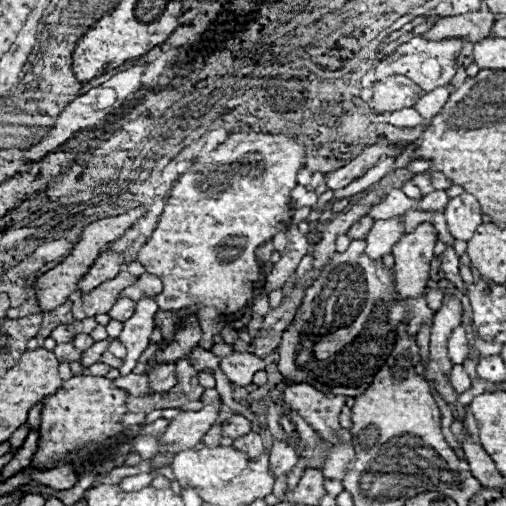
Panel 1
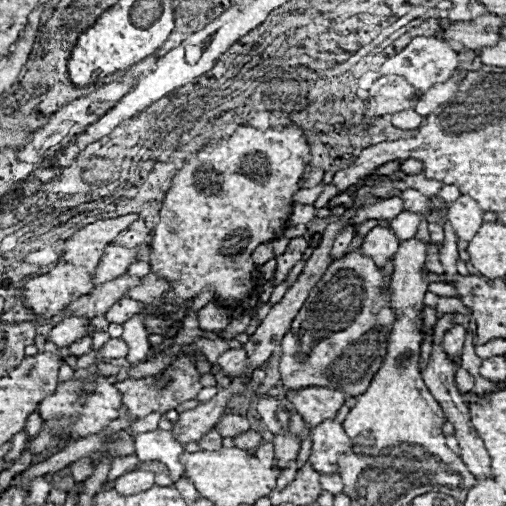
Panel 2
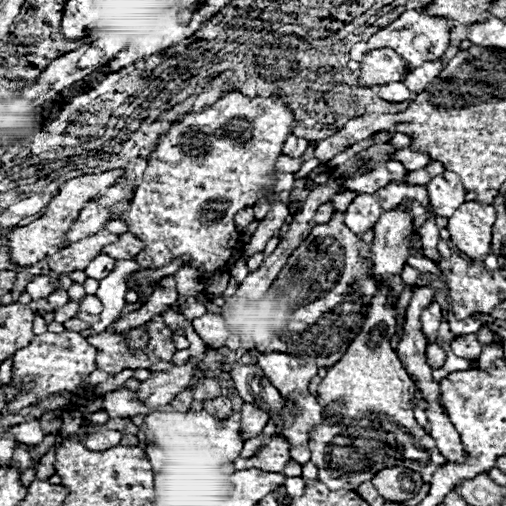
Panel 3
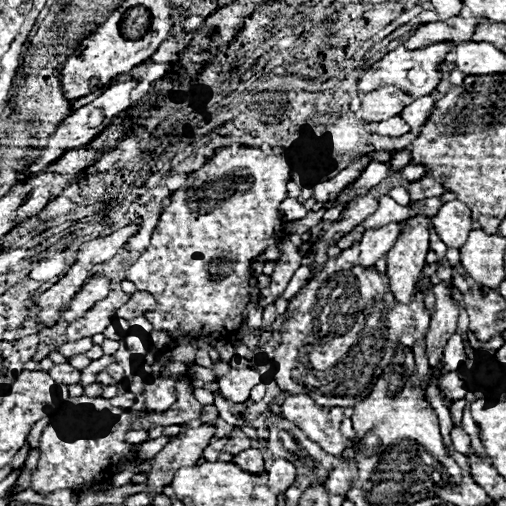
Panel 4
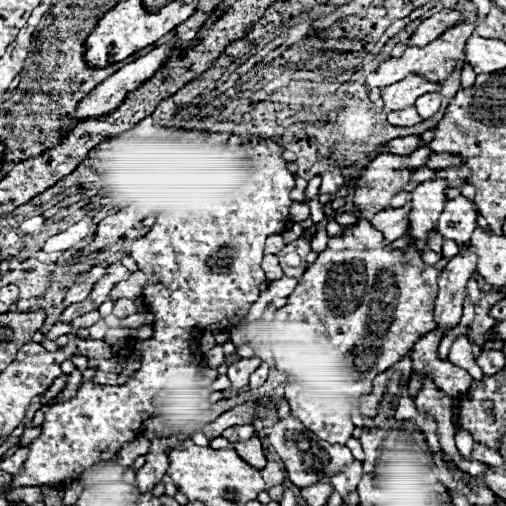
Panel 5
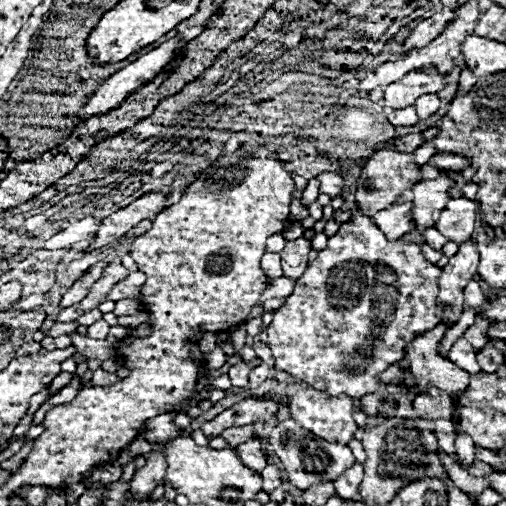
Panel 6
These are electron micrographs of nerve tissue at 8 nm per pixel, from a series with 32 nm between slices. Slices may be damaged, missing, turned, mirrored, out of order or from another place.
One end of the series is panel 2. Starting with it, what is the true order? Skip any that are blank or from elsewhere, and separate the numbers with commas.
2, 3, 1, 4, 5, 6

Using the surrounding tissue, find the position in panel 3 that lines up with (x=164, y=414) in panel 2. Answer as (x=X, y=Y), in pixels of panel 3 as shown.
(x=135, y=373)

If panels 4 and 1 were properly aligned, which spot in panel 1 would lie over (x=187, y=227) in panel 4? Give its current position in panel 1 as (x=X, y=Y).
(x=196, y=210)

